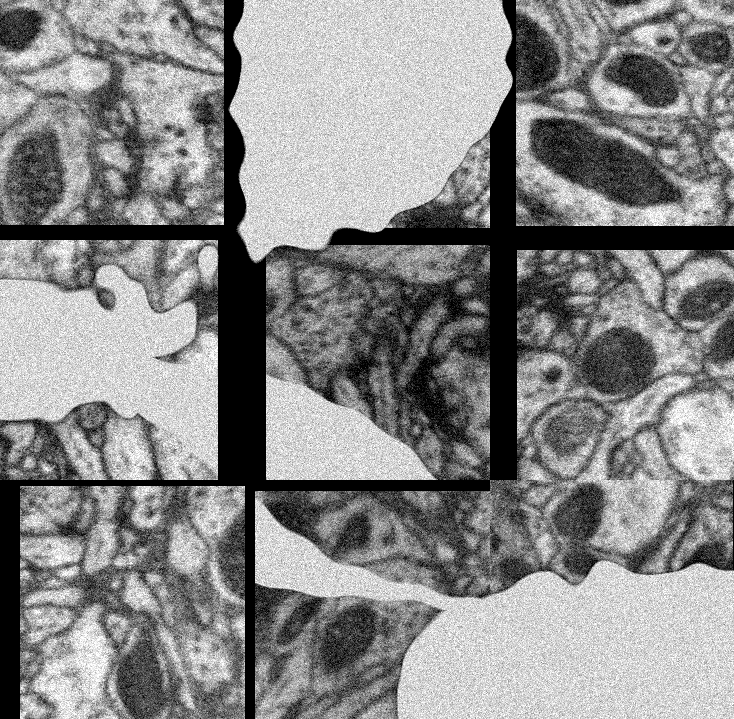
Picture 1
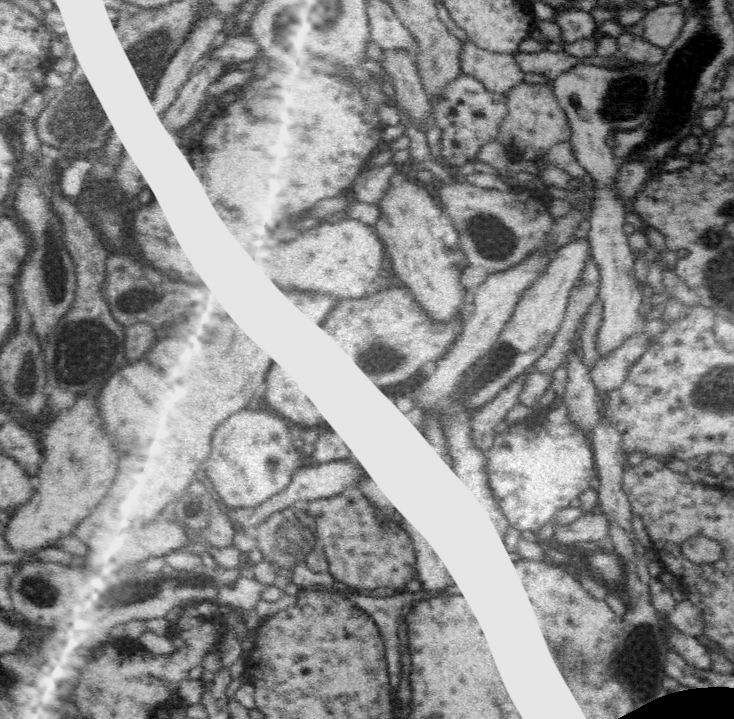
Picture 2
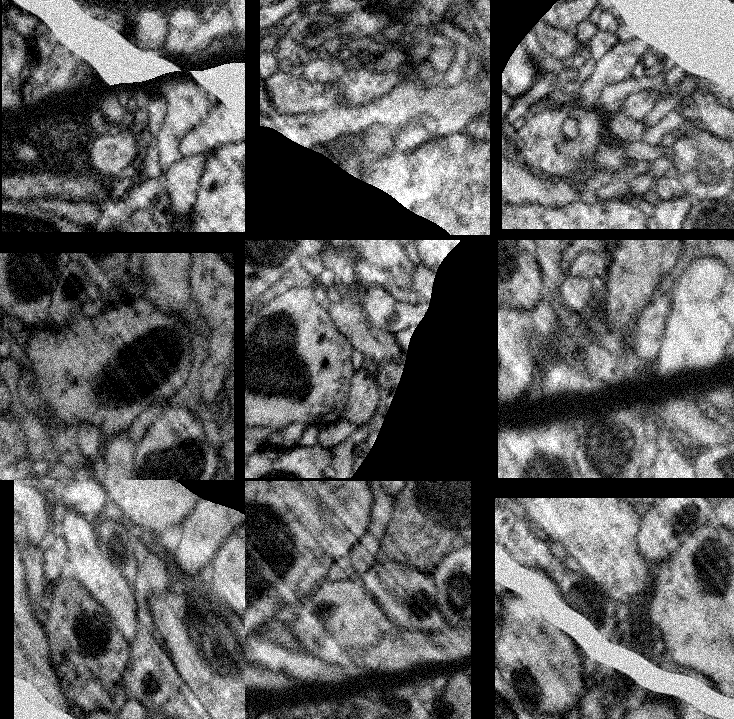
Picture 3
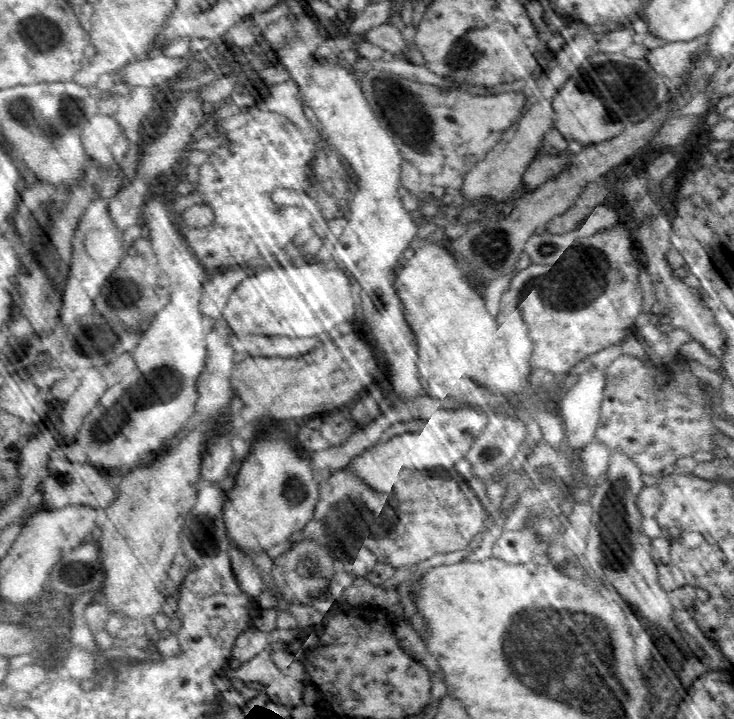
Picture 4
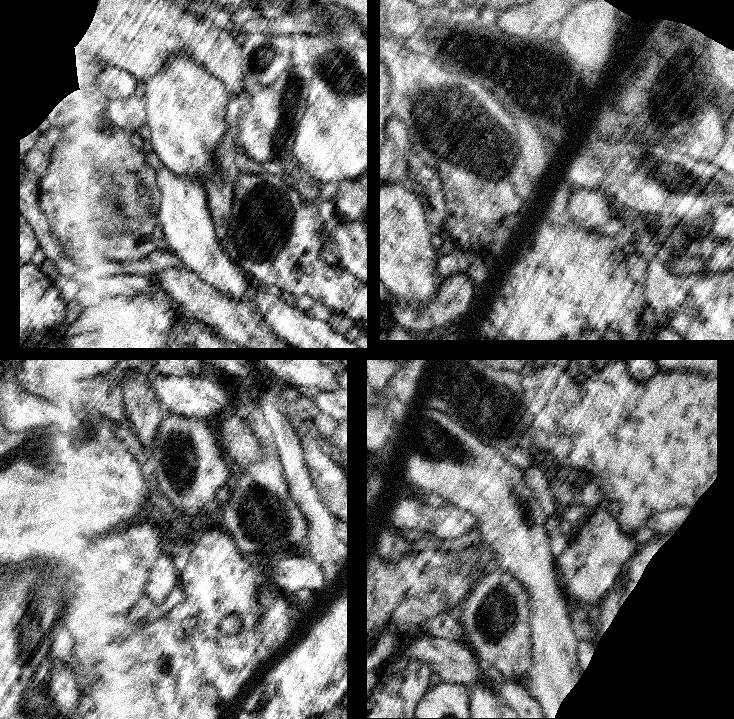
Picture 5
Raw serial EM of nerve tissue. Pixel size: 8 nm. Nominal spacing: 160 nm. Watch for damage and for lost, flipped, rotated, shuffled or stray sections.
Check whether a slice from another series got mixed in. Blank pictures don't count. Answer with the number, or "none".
none

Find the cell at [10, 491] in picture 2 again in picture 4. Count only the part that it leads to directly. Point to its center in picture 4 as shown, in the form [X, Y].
[66, 485]

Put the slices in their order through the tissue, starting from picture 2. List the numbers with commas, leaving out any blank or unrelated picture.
2, 4, 3, 1, 5

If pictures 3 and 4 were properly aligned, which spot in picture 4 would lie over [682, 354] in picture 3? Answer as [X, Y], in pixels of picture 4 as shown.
[317, 313]

